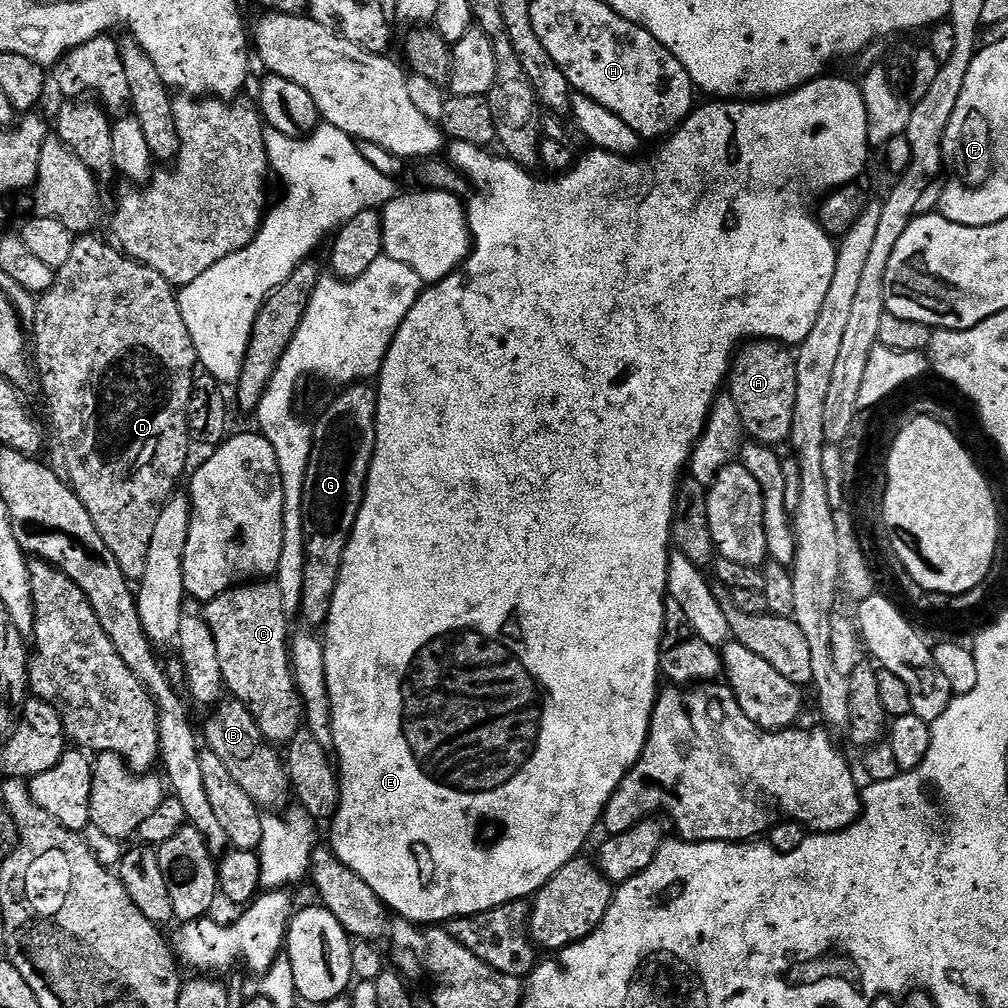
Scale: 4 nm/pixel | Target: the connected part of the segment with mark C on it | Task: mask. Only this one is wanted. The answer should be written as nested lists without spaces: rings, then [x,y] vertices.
[[[279,583],[242,584],[207,601],[202,611],[214,634],[214,646],[218,646],[227,691],[248,705],[267,740],[276,746],[287,746],[294,734],[302,731],[304,708],[292,680],[292,662],[288,659],[290,614],[284,608]]]

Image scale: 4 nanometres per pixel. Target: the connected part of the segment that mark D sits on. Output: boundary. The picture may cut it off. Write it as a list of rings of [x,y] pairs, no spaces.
[[[84,234],[84,235],[81,235],[81,236],[80,236],[80,237],[79,237],[79,239],[77,239],[77,240],[76,240],[76,241],[75,241],[75,243],[73,243],[73,245],[72,245],[72,249],[71,249],[71,250],[70,250],[70,258],[66,258],[66,262],[65,262],[65,263],[64,263],[64,264],[63,264],[63,265],[62,265],[62,266],[61,266],[61,267],[60,267],[60,269],[59,269],[59,270],[58,270],[58,271],[57,271],[57,272],[56,272],[56,281],[55,281],[55,282],[54,282],[54,283],[53,283],[53,284],[52,284],[52,285],[51,285],[51,286],[50,286],[50,290],[46,290],[46,291],[45,291],[45,292],[44,292],[44,293],[42,293],[42,295],[41,295],[41,296],[40,296],[40,297],[39,297],[39,299],[37,299],[37,301],[36,301],[36,317],[34,317],[34,318],[33,318],[33,320],[32,320],[32,322],[31,322],[31,323],[30,323],[30,336],[31,336],[31,339],[32,339],[32,340],[33,340],[33,341],[34,341],[34,368],[35,368],[35,371],[36,371],[36,372],[37,372],[37,373],[39,373],[39,375],[40,375],[40,372],[41,372],[41,374],[42,374],[42,375],[44,375],[44,396],[45,396],[45,398],[46,398],[46,399],[48,399],[48,416],[49,416],[49,418],[50,418],[50,419],[52,419],[52,428],[53,428],[53,430],[54,430],[54,431],[56,431],[56,440],[57,440],[57,442],[58,442],[58,443],[60,443],[60,448],[61,448],[61,450],[62,450],[62,451],[64,451],[64,468],[65,468],[65,469],[64,469],[64,468],[63,468],[63,471],[64,471],[64,472],[65,472],[65,473],[66,473],[66,479],[67,479],[67,481],[68,481],[68,483],[69,483],[69,484],[71,484],[71,486],[72,486],[72,488],[73,488],[73,490],[75,490],[75,491],[76,491],[76,497],[78,497],[78,498],[79,498],[79,499],[80,499],[80,500],[81,500],[81,501],[82,501],[82,503],[84,503],[84,505],[85,505],[85,506],[86,506],[86,510],[87,510],[87,511],[88,511],[88,513],[89,513],[89,514],[90,514],[90,518],[91,518],[91,519],[92,519],[92,521],[93,521],[93,522],[94,522],[94,526],[95,526],[95,527],[96,527],[96,529],[97,529],[97,530],[98,530],[98,534],[102,534],[102,542],[106,542],[106,546],[107,546],[107,547],[108,547],[108,549],[109,549],[109,550],[110,550],[110,554],[114,554],[114,558],[118,558],[118,566],[119,566],[119,567],[120,567],[120,569],[121,569],[121,570],[122,570],[122,574],[123,574],[123,575],[124,575],[124,577],[125,577],[125,578],[127,578],[127,580],[128,580],[128,581],[129,581],[129,582],[138,582],[138,581],[140,581],[140,579],[142,579],[142,577],[143,577],[143,576],[144,576],[144,575],[145,575],[145,574],[146,574],[146,554],[150,554],[150,538],[154,538],[154,525],[155,525],[155,524],[157,524],[157,522],[158,522],[158,514],[162,514],[162,510],[163,510],[163,509],[164,509],[164,508],[165,508],[165,506],[167,506],[167,505],[168,505],[168,501],[169,501],[169,500],[171,500],[171,499],[172,499],[172,497],[173,497],[173,495],[174,495],[174,493],[175,493],[175,492],[176,492],[176,491],[177,491],[177,488],[176,488],[176,483],[178,483],[178,482],[179,482],[179,480],[180,480],[180,475],[182,475],[182,474],[183,474],[183,472],[184,472],[184,467],[186,467],[186,466],[187,466],[187,464],[188,464],[188,444],[189,444],[189,445],[190,445],[190,437],[189,437],[189,434],[188,434],[188,407],[189,407],[189,406],[190,406],[190,394],[191,394],[191,393],[192,393],[192,381],[193,381],[193,379],[194,379],[194,377],[195,377],[195,376],[196,376],[196,375],[197,375],[197,372],[198,372],[198,361],[197,361],[197,357],[196,357],[196,352],[195,352],[195,348],[194,348],[194,342],[193,342],[193,341],[192,341],[192,340],[191,340],[191,336],[190,336],[190,332],[189,332],[189,330],[188,330],[188,329],[187,329],[187,328],[186,328],[186,324],[185,324],[185,323],[184,323],[184,322],[183,322],[183,318],[182,318],[182,312],[181,312],[181,311],[180,311],[180,309],[179,309],[179,302],[178,302],[178,300],[177,300],[177,293],[178,293],[178,292],[177,292],[177,289],[176,289],[176,288],[175,288],[175,287],[174,287],[174,285],[173,285],[173,284],[171,284],[171,282],[169,282],[169,281],[168,281],[168,280],[167,280],[167,279],[166,279],[166,278],[162,278],[162,274],[158,274],[158,270],[150,270],[150,266],[146,266],[146,265],[145,265],[145,264],[139,264],[139,263],[138,263],[138,261],[137,261],[137,260],[131,260],[131,259],[130,259],[130,257],[128,257],[128,256],[127,256],[127,255],[126,255],[126,254],[125,254],[125,252],[121,252],[121,251],[120,251],[120,249],[119,249],[119,247],[117,247],[117,245],[116,245],[116,244],[115,244],[115,243],[112,243],[112,242],[107,242],[107,243],[108,243],[108,244],[103,244],[103,242],[102,242],[102,241],[100,241],[100,240],[99,240],[99,238],[98,238],[98,237],[96,237],[96,234]]]

